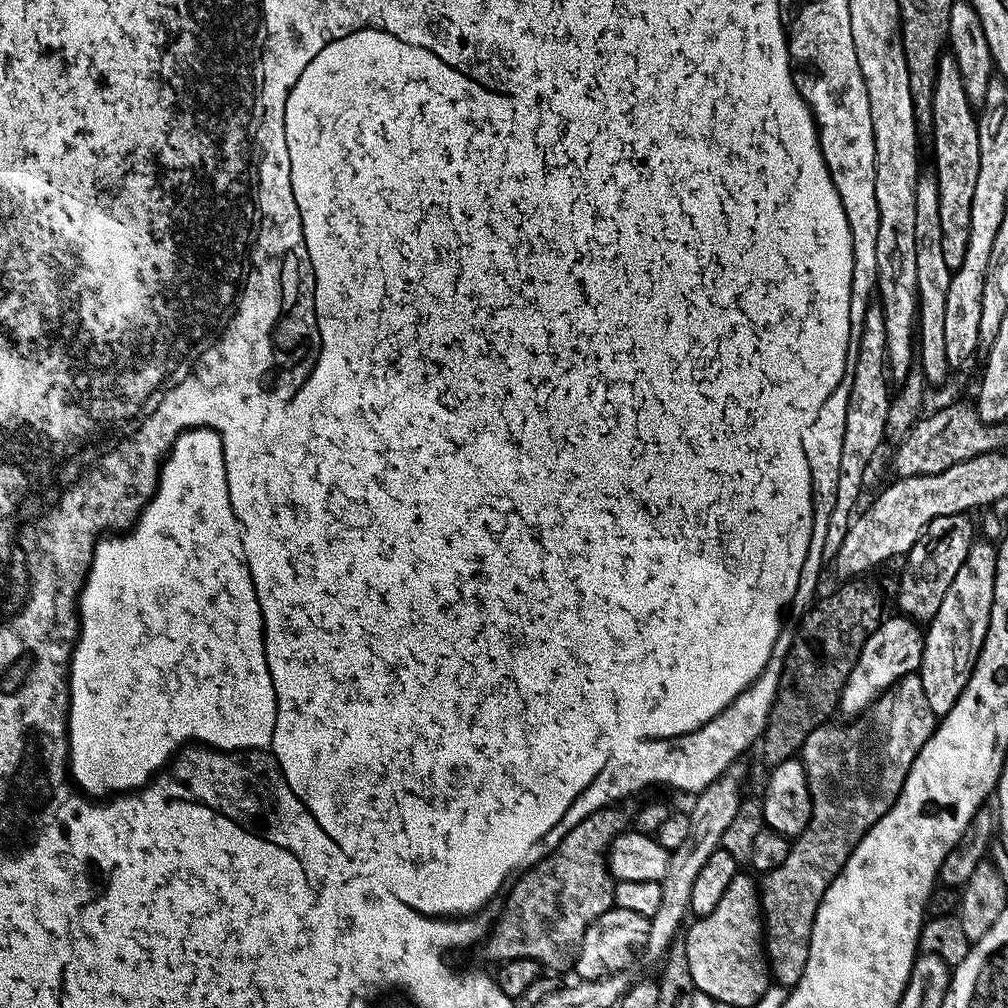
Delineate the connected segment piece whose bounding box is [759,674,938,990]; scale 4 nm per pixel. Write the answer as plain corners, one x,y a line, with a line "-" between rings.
906,675
886,689
863,715
839,728
836,722
815,728
800,747
798,759
804,764
806,778
812,795
812,817
801,836
791,841
786,862
778,870
763,877
759,889
762,905
763,931
766,933
767,971
779,987
791,990
806,974
806,958
810,958
810,938
818,906
830,886
830,882
840,873
846,858
858,846
858,842
874,826
874,822
887,814
894,806
914,758
926,746
938,723
938,718
926,702
926,690
922,690
919,675

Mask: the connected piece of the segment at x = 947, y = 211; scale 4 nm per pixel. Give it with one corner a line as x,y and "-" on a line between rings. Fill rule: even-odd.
951,54
940,57
934,82
932,103
932,148
936,154
936,185
939,186
939,218
942,223
942,256
952,271
961,268
969,240
970,207
974,200
974,182
978,182
978,126
977,113
966,98
962,73

